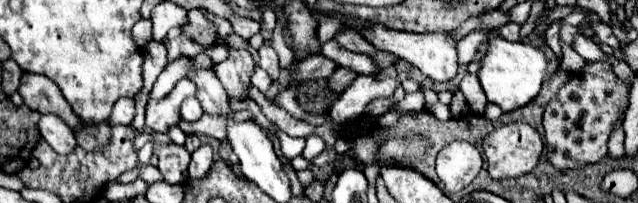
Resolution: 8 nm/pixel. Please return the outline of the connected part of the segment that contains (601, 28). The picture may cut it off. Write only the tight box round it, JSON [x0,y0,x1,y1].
[591,22,621,49]

